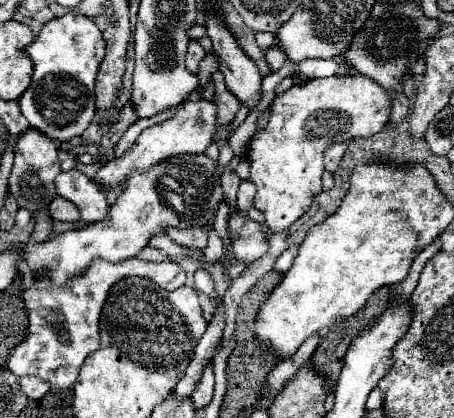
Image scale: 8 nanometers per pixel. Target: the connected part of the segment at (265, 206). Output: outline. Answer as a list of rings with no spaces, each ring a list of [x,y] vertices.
[[[331,76],[315,78],[305,84],[293,84],[281,98],[277,96],[271,106],[271,118],[263,132],[255,132],[249,144],[251,176],[249,180],[257,186],[255,206],[265,212],[265,226],[271,232],[281,232],[299,220],[321,194],[321,174],[323,174],[323,150],[335,142],[349,142],[355,138],[371,138],[381,132],[391,116],[391,96],[385,88],[367,76]]]

